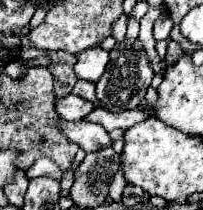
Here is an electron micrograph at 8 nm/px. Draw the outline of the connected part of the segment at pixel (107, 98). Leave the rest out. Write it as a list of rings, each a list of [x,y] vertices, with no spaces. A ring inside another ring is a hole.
[[[123,39],[121,43],[117,43],[111,51],[111,61],[103,73],[103,77],[97,83],[97,99],[101,103],[103,109],[107,111],[123,111],[123,109],[135,109],[141,99],[145,97],[147,87],[151,85],[153,79],[153,71],[149,67],[147,55],[139,43],[139,39]]]

